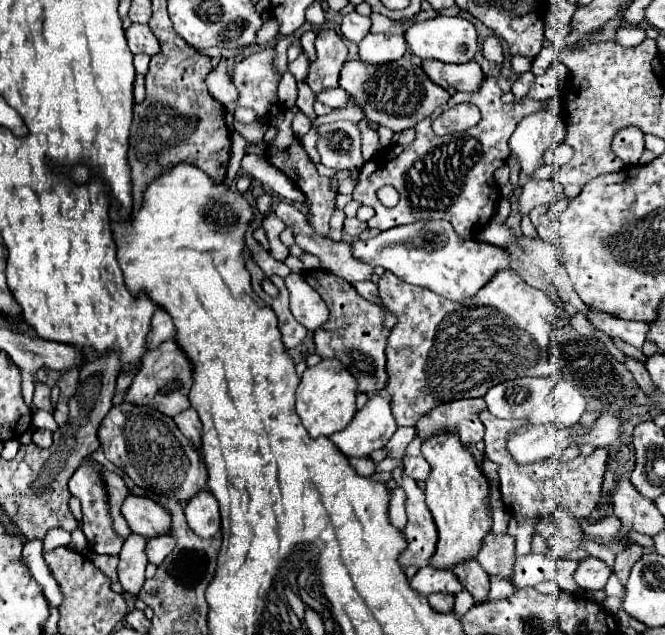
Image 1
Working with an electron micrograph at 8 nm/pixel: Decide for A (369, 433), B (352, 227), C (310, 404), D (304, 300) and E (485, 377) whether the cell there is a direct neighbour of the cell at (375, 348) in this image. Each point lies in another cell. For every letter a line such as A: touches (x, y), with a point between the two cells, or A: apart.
A: touches (376, 393)
B: apart
C: touches (345, 368)
D: touches (322, 299)
E: touches (386, 361)

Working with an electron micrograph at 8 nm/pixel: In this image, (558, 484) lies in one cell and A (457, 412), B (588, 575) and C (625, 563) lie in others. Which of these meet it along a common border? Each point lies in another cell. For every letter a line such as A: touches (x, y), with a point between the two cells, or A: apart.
A: touches (482, 423)
B: apart
C: apart

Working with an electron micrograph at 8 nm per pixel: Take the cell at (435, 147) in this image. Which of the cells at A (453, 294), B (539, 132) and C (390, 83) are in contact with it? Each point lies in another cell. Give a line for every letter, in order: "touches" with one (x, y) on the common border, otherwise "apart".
A: touches (431, 219)
B: touches (516, 126)
C: touches (432, 112)

